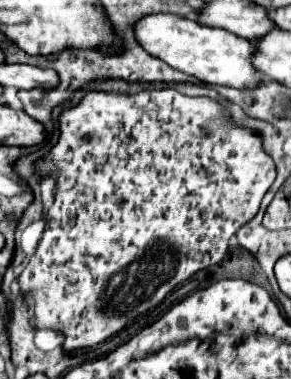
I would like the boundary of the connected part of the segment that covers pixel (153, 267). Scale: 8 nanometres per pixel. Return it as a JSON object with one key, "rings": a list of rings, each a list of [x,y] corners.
{"rings":[[[175,89],[141,91],[137,95],[121,95],[121,97],[113,93],[89,91],[77,107],[63,111],[59,121],[61,121],[59,145],[51,149],[47,159],[37,163],[41,175],[51,177],[59,175],[55,203],[45,213],[45,233],[37,247],[37,253],[29,259],[27,267],[23,269],[17,281],[21,291],[35,299],[35,327],[55,329],[63,333],[65,335],[63,347],[71,351],[103,343],[105,339],[121,331],[131,319],[161,303],[175,285],[187,281],[199,269],[217,265],[227,255],[229,239],[257,215],[263,195],[275,181],[275,163],[261,149],[261,137],[257,137],[257,133],[253,133],[251,129],[237,129],[235,125],[229,125],[229,121],[225,121],[225,113],[221,113],[221,107],[215,101],[205,97],[187,97]]]}

